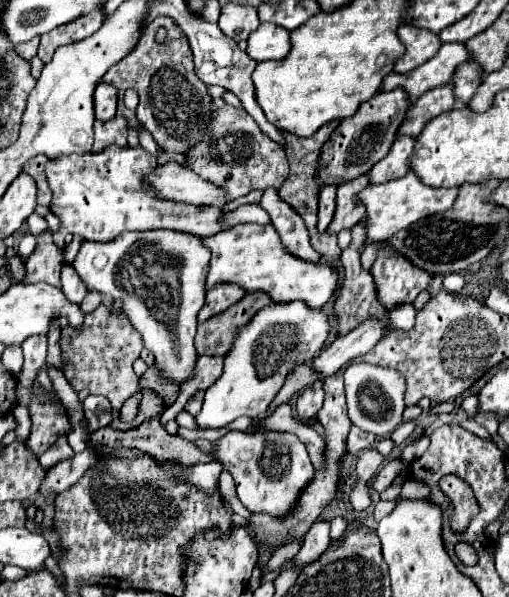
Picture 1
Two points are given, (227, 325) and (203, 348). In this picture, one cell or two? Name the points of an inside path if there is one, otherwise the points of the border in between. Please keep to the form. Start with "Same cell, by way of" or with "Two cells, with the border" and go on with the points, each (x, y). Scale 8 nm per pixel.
Same cell, by way of (215, 336)

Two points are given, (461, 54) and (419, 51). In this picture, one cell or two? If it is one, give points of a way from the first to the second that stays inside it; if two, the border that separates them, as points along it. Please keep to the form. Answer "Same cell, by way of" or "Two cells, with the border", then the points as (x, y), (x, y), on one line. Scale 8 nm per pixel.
Two cells, with the border (393, 72), (404, 74), (413, 71), (416, 67), (426, 63), (428, 59), (434, 57), (443, 44)

